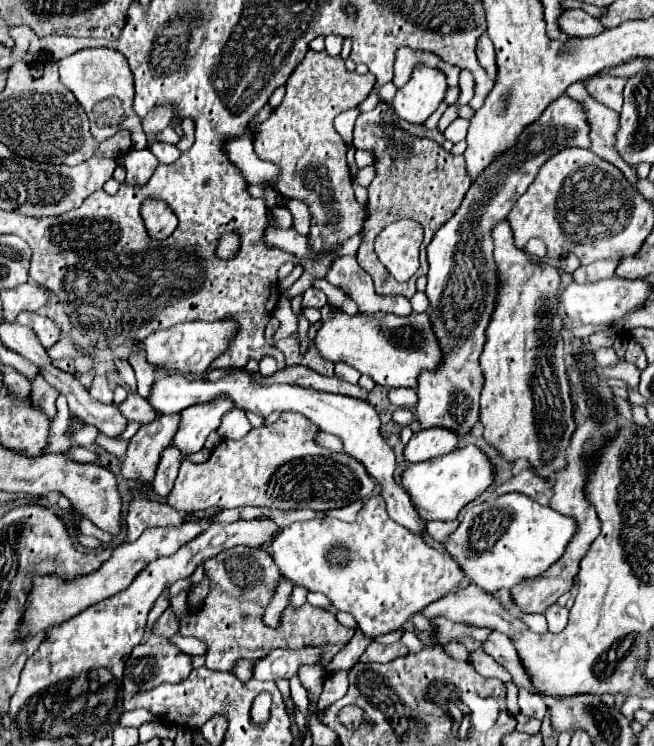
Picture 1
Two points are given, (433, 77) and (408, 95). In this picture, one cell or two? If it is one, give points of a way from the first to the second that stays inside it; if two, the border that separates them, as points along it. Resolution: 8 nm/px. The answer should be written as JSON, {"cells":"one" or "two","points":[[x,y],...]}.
{"cells":"one","points":[[412,88]]}

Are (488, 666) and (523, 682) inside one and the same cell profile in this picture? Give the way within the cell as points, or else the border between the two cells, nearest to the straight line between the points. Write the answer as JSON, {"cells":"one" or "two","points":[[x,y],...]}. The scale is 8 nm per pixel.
{"cells":"two","points":[[482,648],[490,657],[493,657],[507,672],[509,672],[511,680]]}

